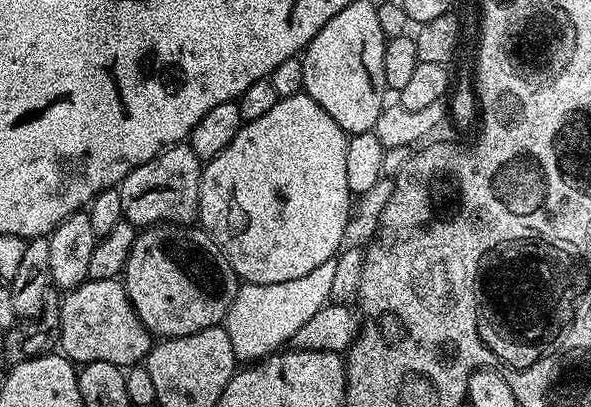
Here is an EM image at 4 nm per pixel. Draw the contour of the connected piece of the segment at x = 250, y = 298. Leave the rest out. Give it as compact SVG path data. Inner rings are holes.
M331 261L316 265L312 273L296 277L296 281L276 281L276 285L242 283L224 320L235 360L250 365L285 348L290 339L296 337L296 332L330 303L335 274L336 265Z

